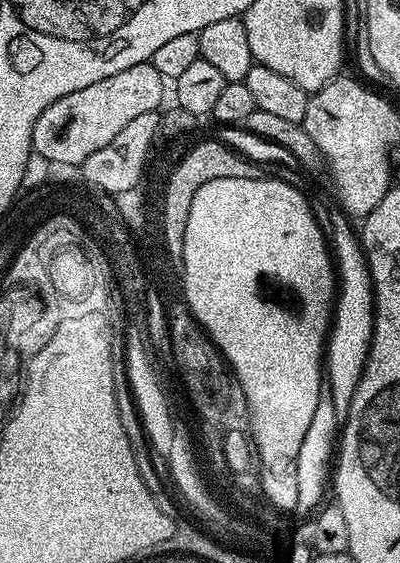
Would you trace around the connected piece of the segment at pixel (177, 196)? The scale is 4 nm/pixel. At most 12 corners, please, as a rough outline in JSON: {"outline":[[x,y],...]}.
{"outline":[[199,142],[167,174],[166,228],[183,258],[185,220],[201,184],[266,178],[262,161]]}

